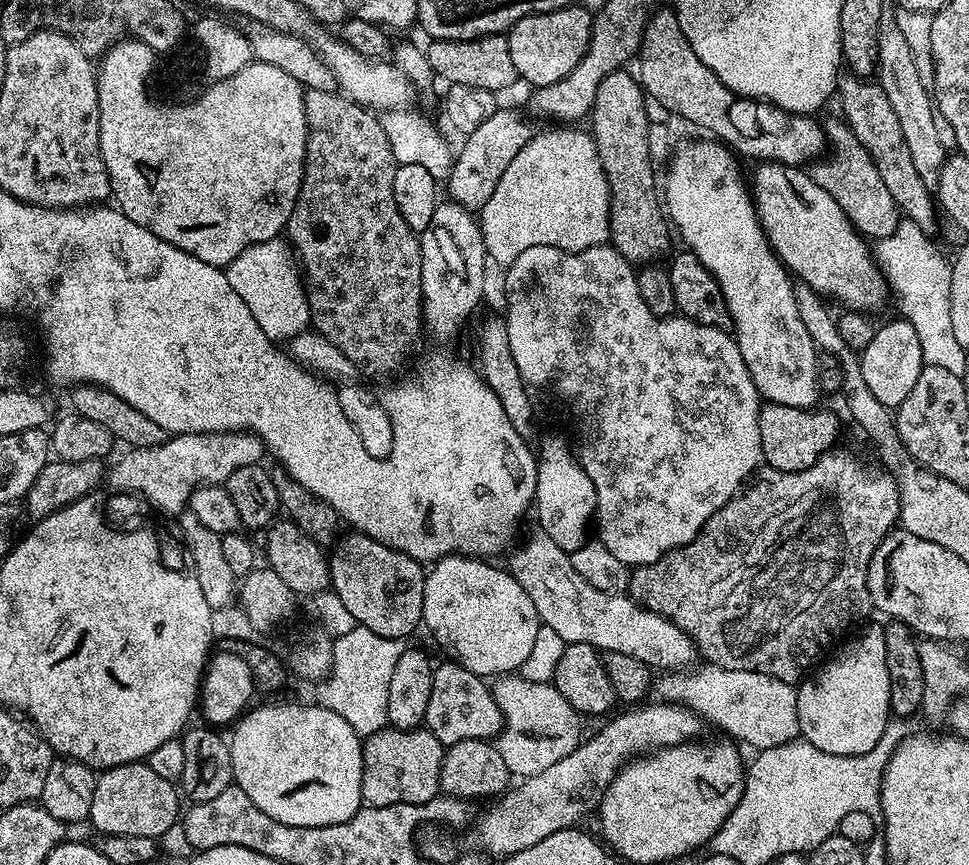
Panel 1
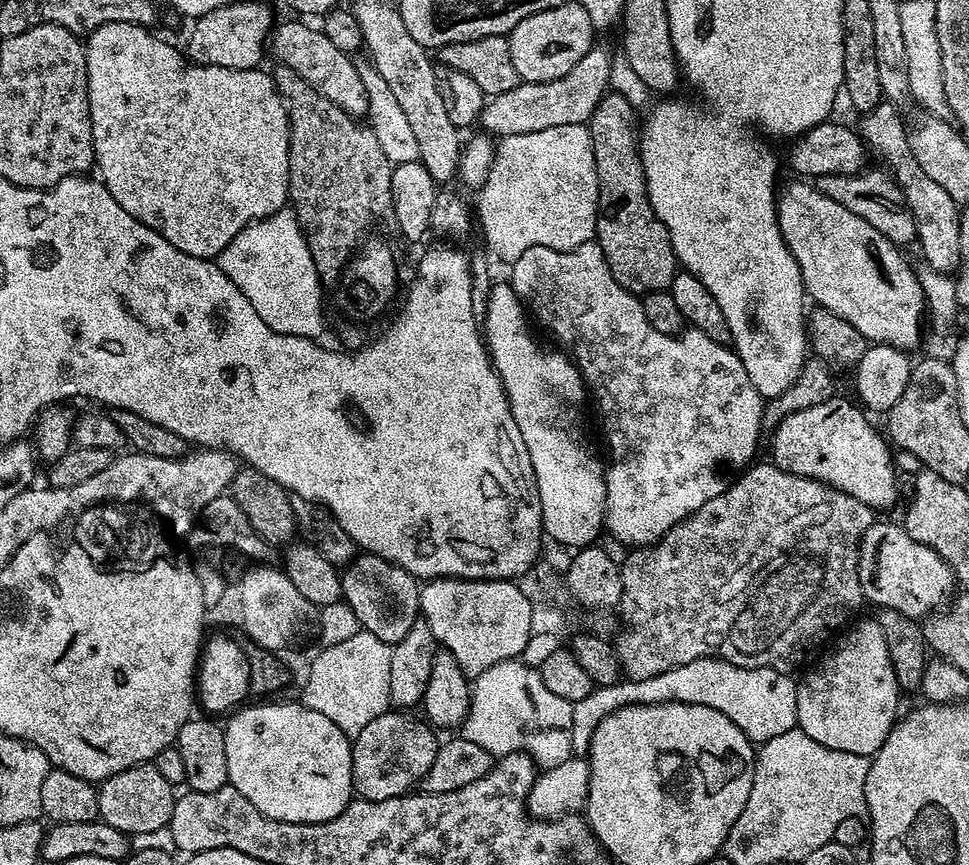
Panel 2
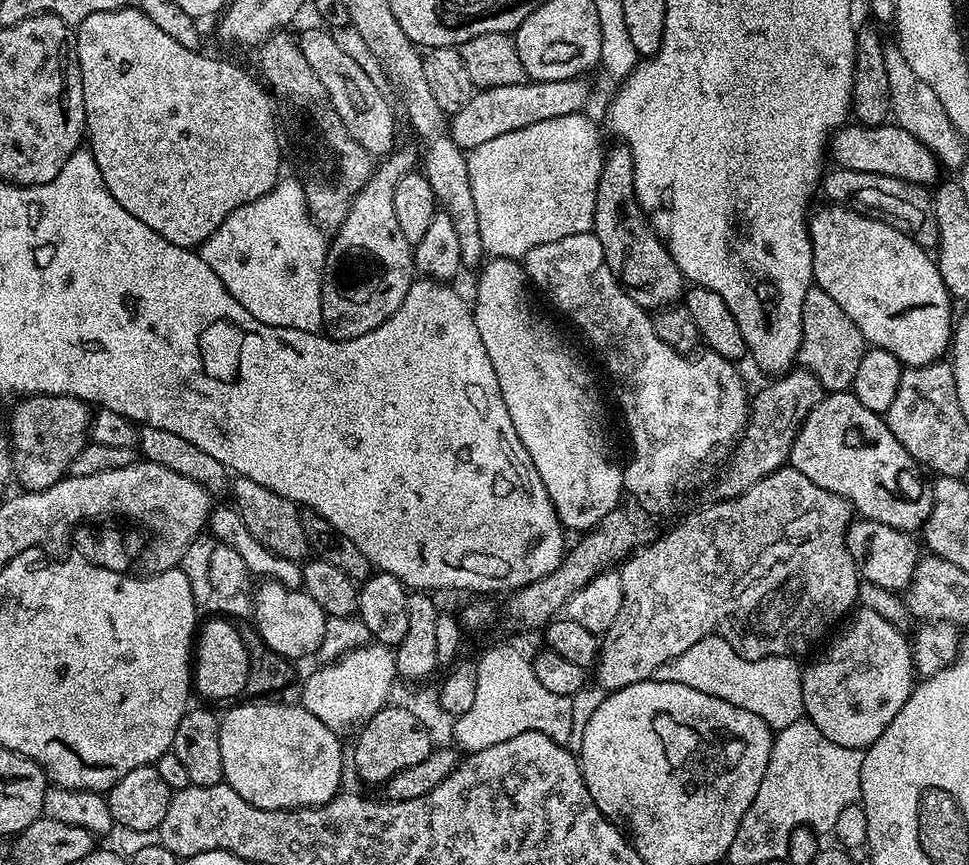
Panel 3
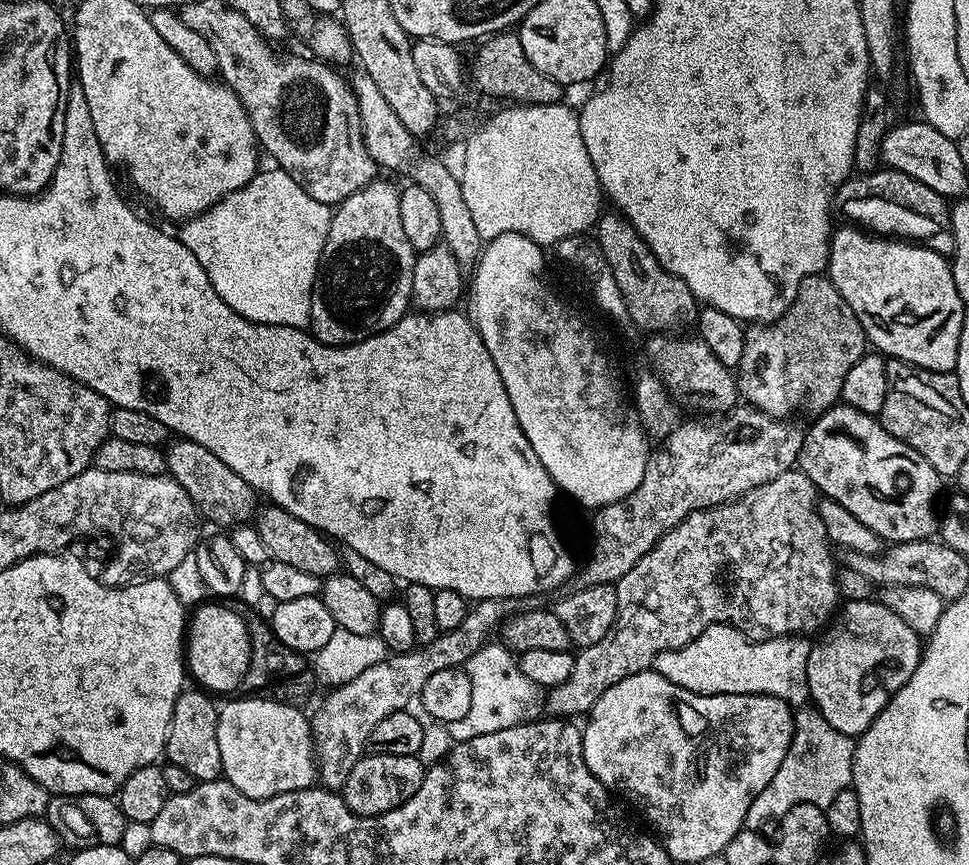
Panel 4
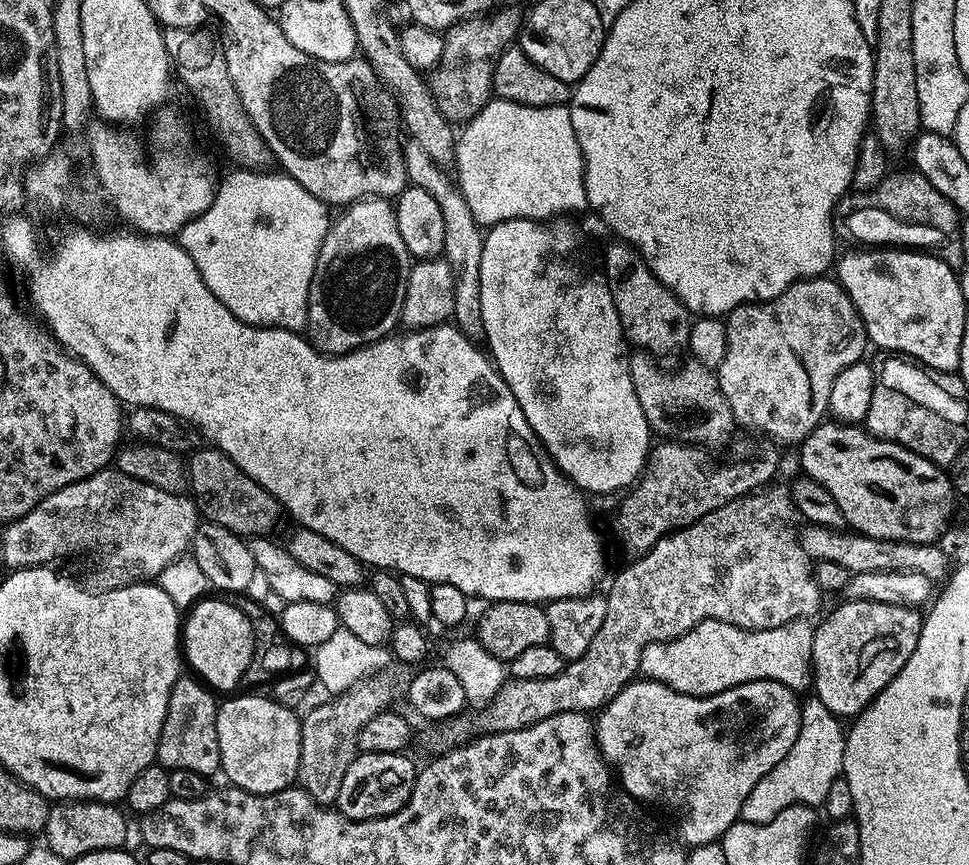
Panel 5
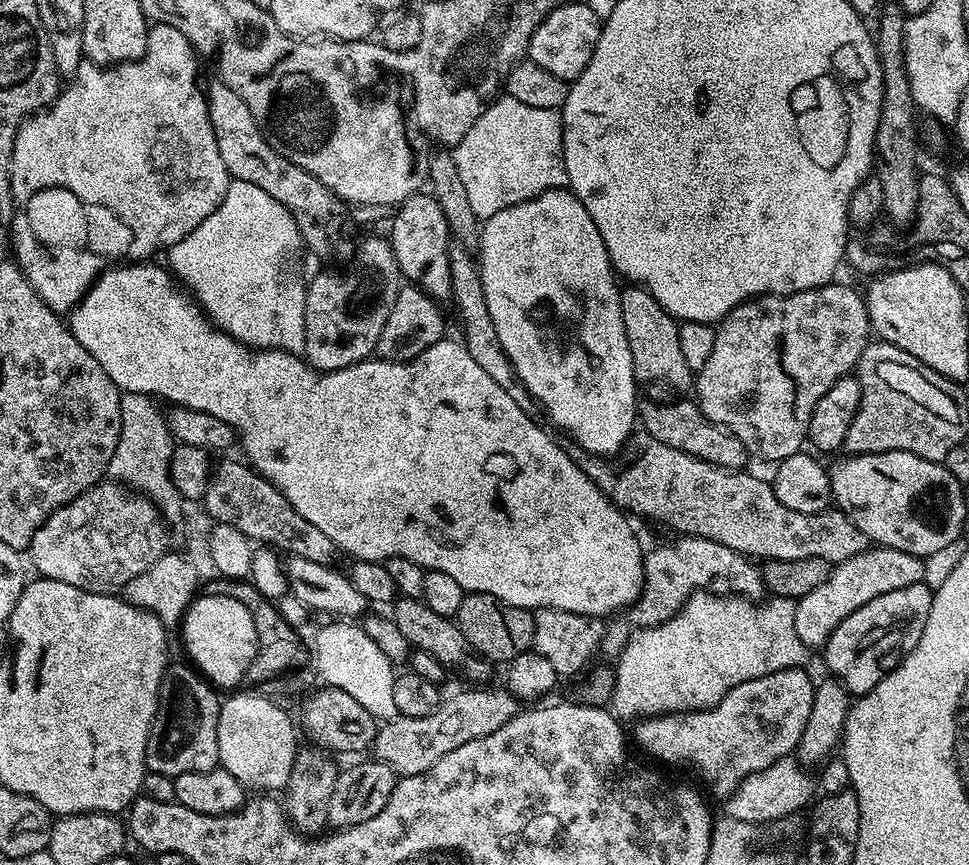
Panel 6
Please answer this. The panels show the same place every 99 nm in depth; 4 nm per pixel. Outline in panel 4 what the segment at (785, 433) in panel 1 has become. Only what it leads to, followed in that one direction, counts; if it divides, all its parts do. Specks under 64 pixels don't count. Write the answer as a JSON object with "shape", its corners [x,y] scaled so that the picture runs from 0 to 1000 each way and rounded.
{"shape":[[[870,465],[860,467],[839,486],[842,487],[833,491],[830,502],[824,541],[836,553],[843,570],[873,585],[873,590],[877,590],[890,608],[902,613],[909,625],[930,629],[967,618],[966,577],[970,573],[972,551],[960,534],[956,534],[956,529],[951,529],[951,525],[947,525],[947,520],[920,504],[901,477],[879,472]]]}

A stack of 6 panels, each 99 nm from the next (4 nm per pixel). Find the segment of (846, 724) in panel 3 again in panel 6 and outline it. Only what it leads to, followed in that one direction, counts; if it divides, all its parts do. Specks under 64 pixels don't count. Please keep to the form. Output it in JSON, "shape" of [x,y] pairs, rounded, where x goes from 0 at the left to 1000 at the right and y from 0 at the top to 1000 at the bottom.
{"shape":[[[950,673],[943,677],[931,677],[931,682],[918,682],[918,687],[910,687],[902,691],[902,696],[894,696],[877,714],[873,714],[857,733],[856,740],[848,748],[850,768],[856,772],[858,780],[866,786],[869,794],[880,806],[893,805],[915,777],[921,777],[931,764],[947,747],[947,738],[951,738],[951,728],[956,724],[956,714],[960,714],[960,701],[962,699],[963,681],[957,680],[957,674]]]}

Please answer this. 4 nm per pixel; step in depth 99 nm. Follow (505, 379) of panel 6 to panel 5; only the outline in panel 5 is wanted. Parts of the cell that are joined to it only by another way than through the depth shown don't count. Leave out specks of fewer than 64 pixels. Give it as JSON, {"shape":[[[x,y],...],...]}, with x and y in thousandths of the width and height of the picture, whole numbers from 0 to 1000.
{"shape":[[[428,165],[415,176],[415,199],[422,203],[424,216],[440,220],[440,224],[448,228],[452,239],[456,242],[456,266],[458,267],[458,289],[456,298],[464,308],[464,317],[469,321],[469,363],[466,370],[470,378],[481,392],[488,395],[499,393],[499,373],[497,372],[497,335],[495,318],[497,317],[497,284],[501,269],[497,260],[485,247],[485,238],[481,238],[481,229],[474,216],[462,206],[457,193],[444,185],[444,179]]]}

